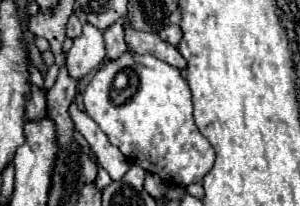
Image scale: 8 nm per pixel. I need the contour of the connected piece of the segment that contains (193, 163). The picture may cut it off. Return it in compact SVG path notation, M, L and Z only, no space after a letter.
M124 52L118 60L106 62L94 74L92 82L86 86L84 92L84 108L90 118L96 120L100 130L108 136L110 144L118 146L120 152L132 162L142 166L146 172L160 176L168 184L188 186L192 182L202 182L204 174L214 164L214 150L210 142L198 132L192 116L192 94L182 76L182 72L150 54L136 54Z

